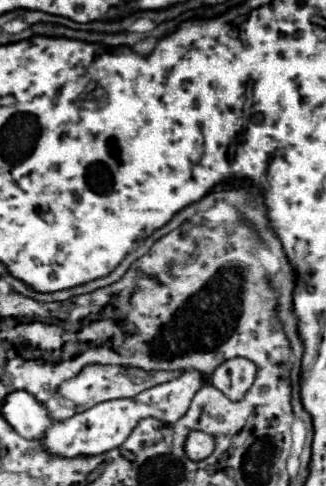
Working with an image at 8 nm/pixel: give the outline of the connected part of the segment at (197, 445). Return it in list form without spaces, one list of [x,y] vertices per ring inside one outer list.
[[[191,430],[187,434],[187,440],[185,440],[185,452],[191,460],[199,462],[203,458],[207,458],[215,448],[215,438],[211,434],[205,434],[205,432],[199,432],[199,430]]]

